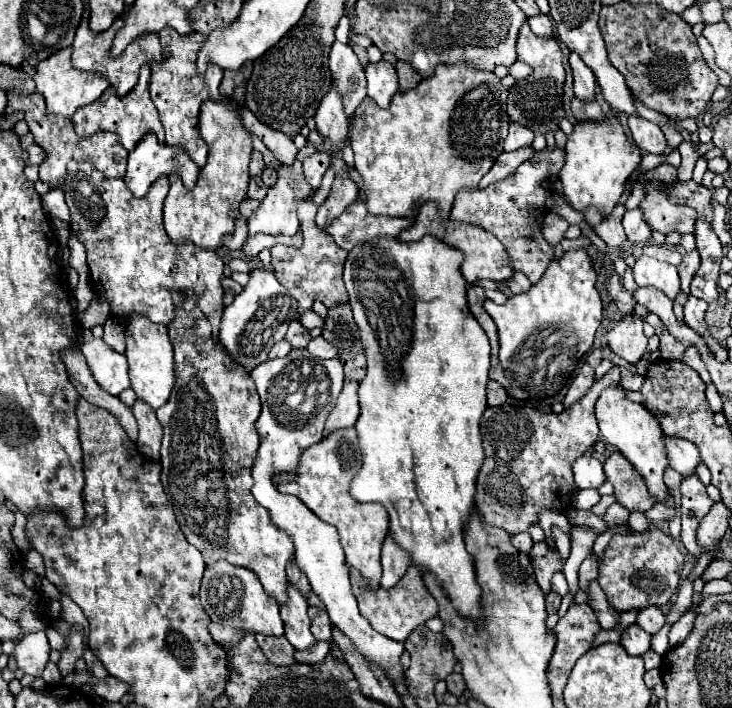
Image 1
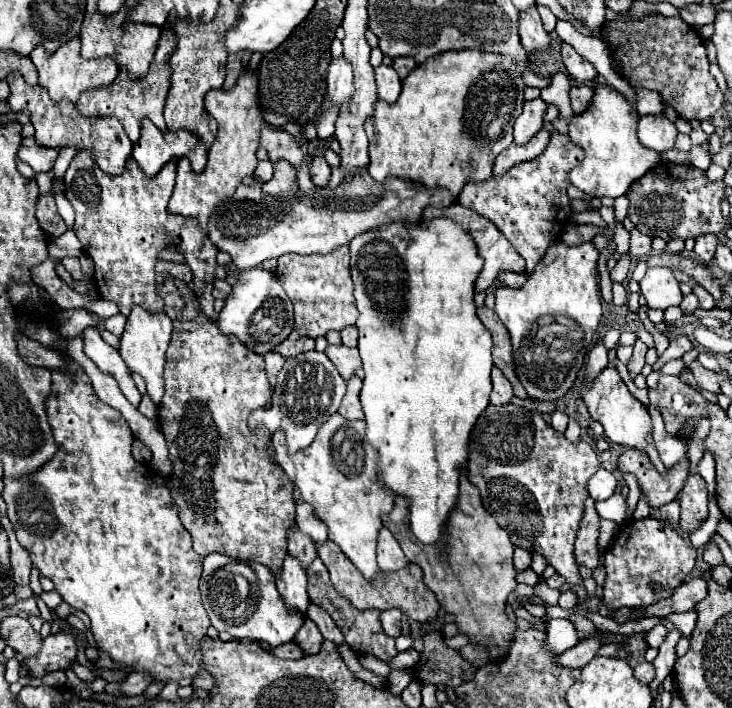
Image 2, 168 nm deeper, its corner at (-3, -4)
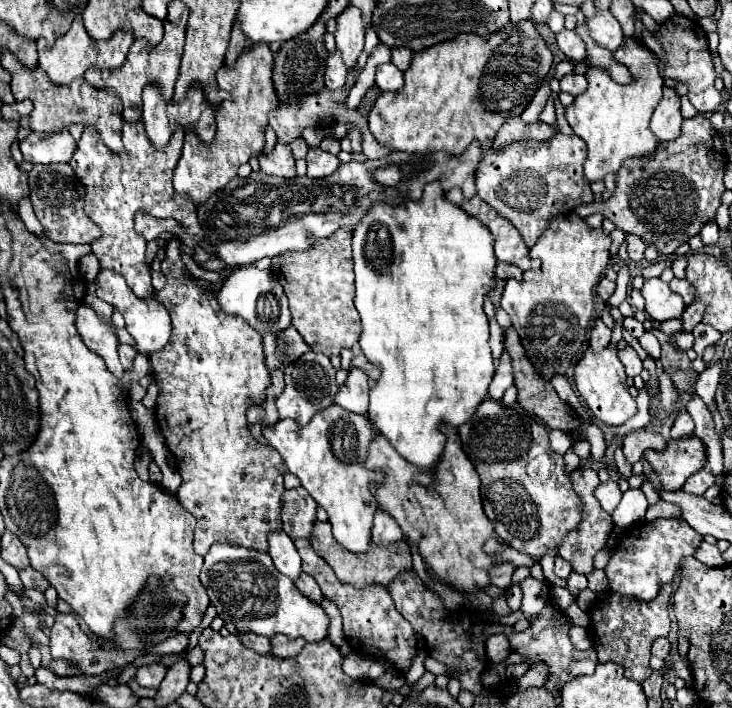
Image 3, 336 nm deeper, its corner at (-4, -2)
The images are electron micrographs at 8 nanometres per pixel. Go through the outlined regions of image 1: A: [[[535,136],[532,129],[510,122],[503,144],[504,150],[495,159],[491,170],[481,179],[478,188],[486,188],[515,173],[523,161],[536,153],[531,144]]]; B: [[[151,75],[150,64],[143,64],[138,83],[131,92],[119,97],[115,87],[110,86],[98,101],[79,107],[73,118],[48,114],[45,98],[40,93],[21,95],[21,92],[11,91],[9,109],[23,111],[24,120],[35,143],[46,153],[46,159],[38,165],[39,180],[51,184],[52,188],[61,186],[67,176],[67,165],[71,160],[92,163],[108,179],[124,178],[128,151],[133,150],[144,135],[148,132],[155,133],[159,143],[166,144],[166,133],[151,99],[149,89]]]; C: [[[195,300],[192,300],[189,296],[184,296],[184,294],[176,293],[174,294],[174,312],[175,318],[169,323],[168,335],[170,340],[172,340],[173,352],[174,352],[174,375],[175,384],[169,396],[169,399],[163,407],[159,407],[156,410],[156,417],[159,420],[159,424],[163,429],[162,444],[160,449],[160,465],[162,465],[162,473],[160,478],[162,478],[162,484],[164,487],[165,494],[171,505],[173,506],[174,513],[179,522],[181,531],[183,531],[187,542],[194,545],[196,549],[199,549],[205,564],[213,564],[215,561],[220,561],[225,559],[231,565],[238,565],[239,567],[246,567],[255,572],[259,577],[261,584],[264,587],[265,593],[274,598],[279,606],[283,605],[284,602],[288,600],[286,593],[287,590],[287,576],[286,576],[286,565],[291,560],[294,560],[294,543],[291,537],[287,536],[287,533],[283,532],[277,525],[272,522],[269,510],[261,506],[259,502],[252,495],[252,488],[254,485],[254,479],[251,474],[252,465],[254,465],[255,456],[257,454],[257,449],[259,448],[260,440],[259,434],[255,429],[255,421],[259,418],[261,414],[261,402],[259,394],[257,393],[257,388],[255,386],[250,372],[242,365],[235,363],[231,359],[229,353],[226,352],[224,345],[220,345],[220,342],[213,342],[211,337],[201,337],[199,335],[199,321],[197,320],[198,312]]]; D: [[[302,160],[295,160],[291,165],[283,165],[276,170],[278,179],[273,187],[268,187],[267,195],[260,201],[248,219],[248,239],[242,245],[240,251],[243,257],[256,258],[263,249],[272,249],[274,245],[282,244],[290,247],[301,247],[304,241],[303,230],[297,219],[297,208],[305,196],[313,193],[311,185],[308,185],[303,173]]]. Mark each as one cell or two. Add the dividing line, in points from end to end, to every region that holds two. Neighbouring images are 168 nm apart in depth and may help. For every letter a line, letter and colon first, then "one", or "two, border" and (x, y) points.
A: two, border (531, 145), (528, 144), (515, 150), (504, 150)
B: two, border (72, 118), (72, 125), (79, 134), (87, 136), (99, 129), (111, 131), (127, 152)
C: one
D: two, border (299, 227), (290, 235), (263, 233), (260, 231), (248, 236)

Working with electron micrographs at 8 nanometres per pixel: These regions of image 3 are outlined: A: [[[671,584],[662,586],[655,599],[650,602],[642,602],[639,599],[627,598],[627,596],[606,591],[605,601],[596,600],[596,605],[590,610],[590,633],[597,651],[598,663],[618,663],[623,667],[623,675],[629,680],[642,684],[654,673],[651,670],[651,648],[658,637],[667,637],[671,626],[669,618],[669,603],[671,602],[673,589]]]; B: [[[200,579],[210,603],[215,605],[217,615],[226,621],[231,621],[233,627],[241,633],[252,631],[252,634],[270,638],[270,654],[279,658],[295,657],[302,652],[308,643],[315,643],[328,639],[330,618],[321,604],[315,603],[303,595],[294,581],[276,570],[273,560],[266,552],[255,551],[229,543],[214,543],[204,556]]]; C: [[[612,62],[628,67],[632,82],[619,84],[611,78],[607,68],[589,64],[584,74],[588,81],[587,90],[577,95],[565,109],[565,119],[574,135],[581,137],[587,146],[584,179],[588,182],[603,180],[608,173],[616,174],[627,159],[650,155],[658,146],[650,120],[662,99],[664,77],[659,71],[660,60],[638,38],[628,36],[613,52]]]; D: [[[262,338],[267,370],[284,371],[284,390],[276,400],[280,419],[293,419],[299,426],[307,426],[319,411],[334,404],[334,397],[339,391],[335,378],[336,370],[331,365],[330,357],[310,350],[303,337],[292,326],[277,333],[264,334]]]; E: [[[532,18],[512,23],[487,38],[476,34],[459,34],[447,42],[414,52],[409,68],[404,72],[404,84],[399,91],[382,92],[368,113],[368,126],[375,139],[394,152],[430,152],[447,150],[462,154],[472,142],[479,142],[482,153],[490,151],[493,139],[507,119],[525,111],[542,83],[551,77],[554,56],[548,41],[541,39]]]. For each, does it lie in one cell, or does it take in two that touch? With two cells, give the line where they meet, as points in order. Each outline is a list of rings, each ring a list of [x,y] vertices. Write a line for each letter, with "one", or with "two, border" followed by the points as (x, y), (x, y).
A: one
B: two, border (270, 638), (276, 633), (281, 633), (289, 638), (301, 637), (306, 643)
C: one
D: two, border (309, 349), (291, 362), (284, 370)
E: one

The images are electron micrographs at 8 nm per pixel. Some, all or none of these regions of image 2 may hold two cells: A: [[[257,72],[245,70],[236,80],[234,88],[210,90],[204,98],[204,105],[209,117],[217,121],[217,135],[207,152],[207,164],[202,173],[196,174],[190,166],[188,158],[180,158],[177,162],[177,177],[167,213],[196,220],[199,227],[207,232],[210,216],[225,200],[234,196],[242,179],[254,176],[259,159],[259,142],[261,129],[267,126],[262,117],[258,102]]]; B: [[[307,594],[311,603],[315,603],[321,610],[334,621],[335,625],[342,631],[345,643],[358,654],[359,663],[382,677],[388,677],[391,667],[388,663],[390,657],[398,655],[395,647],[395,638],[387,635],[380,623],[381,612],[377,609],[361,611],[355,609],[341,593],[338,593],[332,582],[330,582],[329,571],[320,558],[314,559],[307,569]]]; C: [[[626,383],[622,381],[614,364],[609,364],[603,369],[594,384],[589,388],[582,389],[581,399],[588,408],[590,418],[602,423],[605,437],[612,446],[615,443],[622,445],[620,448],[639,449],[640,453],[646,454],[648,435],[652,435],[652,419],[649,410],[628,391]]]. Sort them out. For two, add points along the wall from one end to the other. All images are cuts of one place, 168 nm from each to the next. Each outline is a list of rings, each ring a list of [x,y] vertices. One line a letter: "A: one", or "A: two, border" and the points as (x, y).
A: one
B: two, border (358, 655), (360, 653), (373, 654), (387, 664)
C: one

